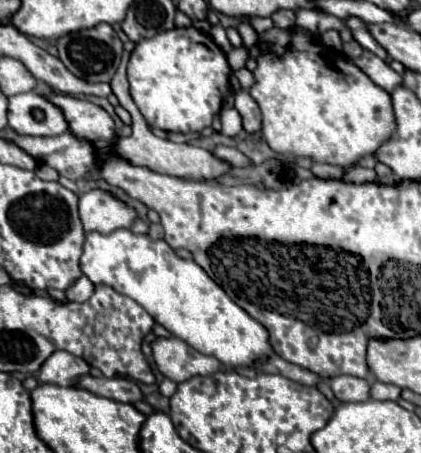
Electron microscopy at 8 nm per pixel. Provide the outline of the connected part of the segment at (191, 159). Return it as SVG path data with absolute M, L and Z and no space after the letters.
M131 100L131 130L133 130L131 136L117 138L117 142L113 146L113 154L117 154L119 158L127 160L133 166L145 166L159 174L169 174L169 176L179 176L179 178L197 178L197 180L201 180L201 178L213 180L231 170L231 166L227 162L217 160L209 150L203 150L203 148L197 148L191 144L175 144L167 138L157 138L143 122L143 116L133 100Z

